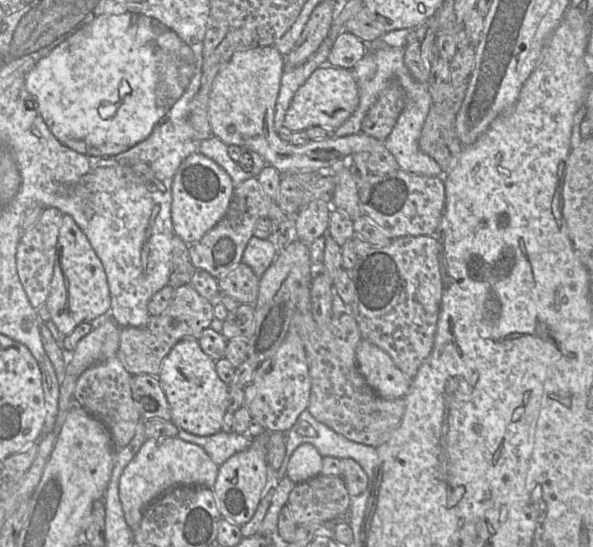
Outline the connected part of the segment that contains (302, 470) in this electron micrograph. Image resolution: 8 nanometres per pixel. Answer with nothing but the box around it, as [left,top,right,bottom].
[286,443,322,484]

